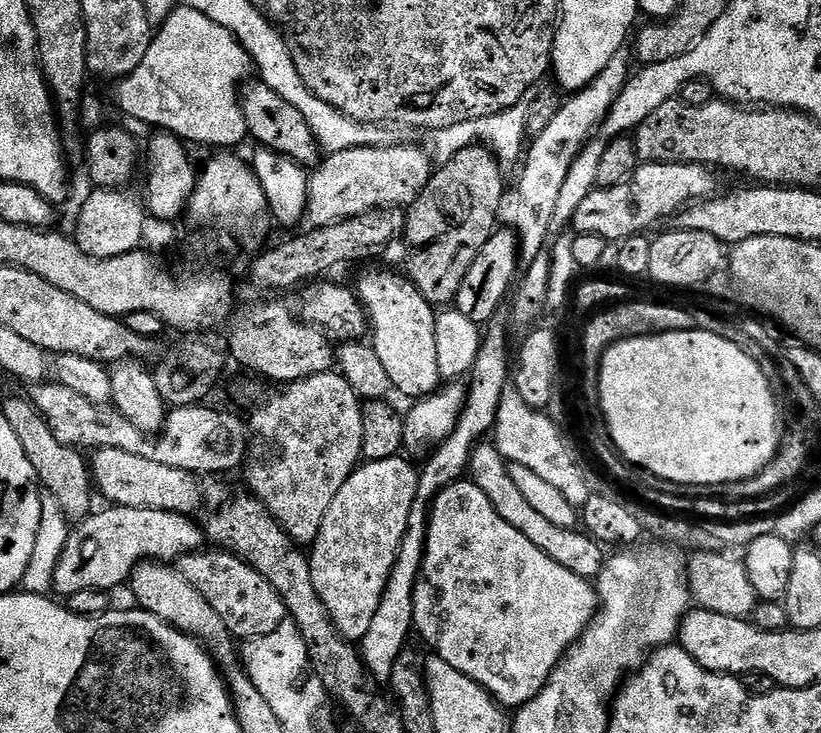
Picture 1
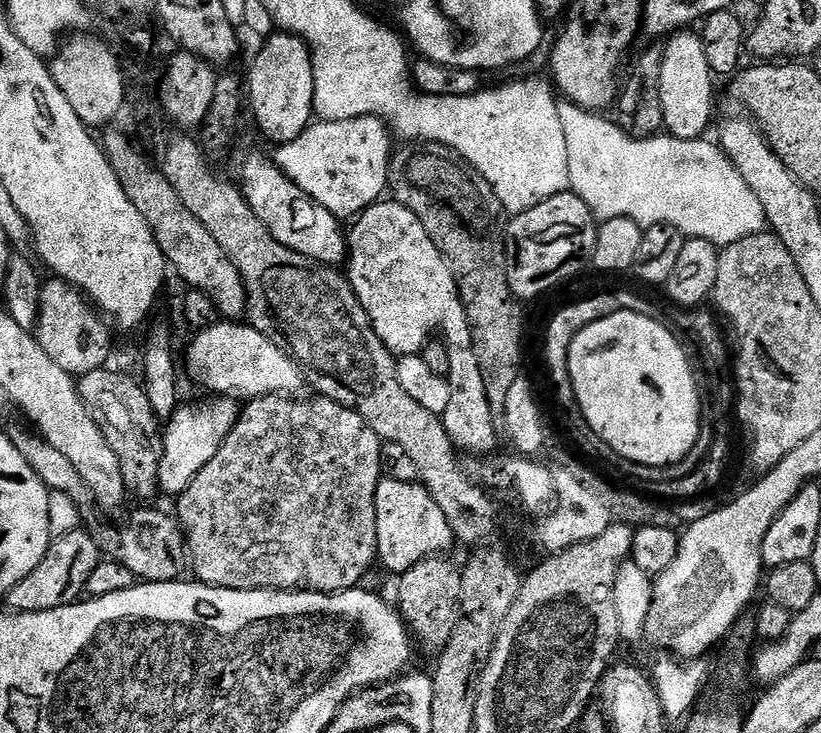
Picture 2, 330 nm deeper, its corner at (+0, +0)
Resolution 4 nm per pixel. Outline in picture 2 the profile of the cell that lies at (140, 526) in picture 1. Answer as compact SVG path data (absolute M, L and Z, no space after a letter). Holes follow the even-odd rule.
M85 530L67 532L56 536L48 545L46 554L38 566L14 590L10 590L6 597L7 607L14 612L41 612L51 608L61 608L67 604L75 604L84 596L86 578L98 566L102 559L100 546L95 535Z

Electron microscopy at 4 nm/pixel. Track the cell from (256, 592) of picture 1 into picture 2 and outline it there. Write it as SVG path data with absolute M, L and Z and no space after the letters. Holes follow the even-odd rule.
M277 394L274 396L258 396L247 401L248 404L243 405L242 411L239 413L239 420L232 428L225 441L222 442L221 448L218 450L214 458L202 467L202 470L188 486L186 490L181 493L175 501L176 509L174 515L180 522L181 528L184 530L184 537L188 542L188 552L190 555L191 571L196 571L195 579L201 584L208 584L211 588L229 588L230 590L258 590L259 588L267 588L277 592L344 592L348 588L355 588L361 583L360 580L368 572L368 567L373 563L377 563L378 557L376 555L376 491L382 479L382 469L380 466L380 435L375 432L367 422L356 413L355 408L347 408L333 400L326 400L323 398L315 398L316 400L296 400L300 398L293 398L288 394Z

